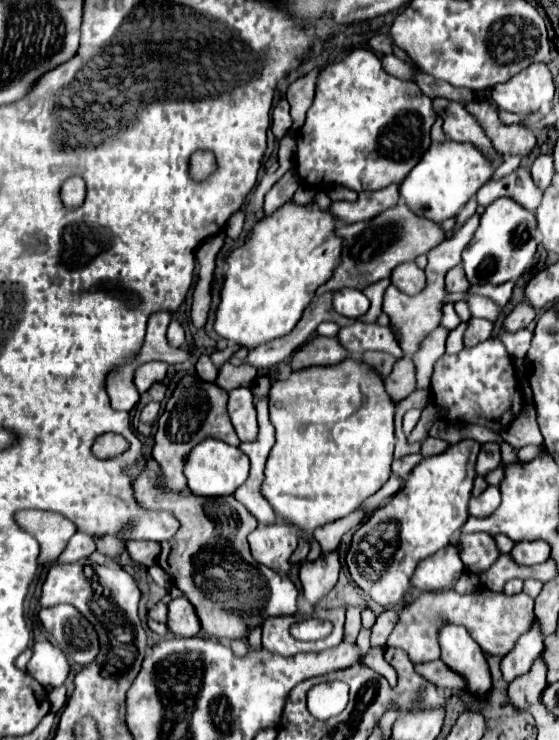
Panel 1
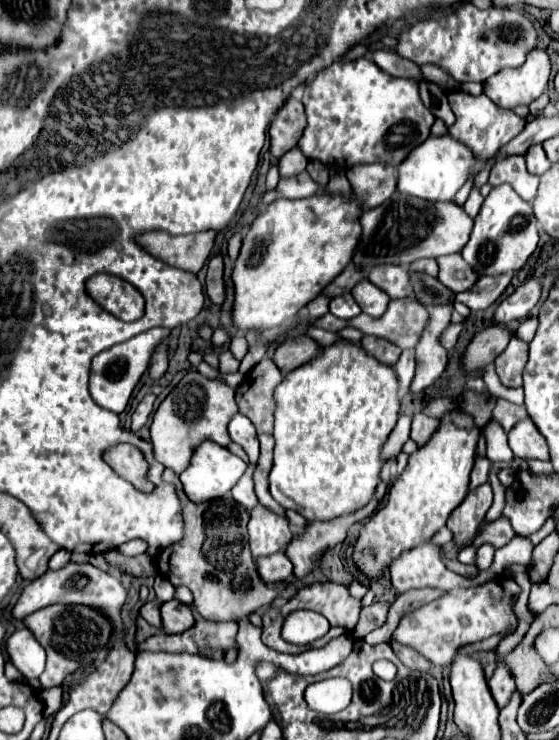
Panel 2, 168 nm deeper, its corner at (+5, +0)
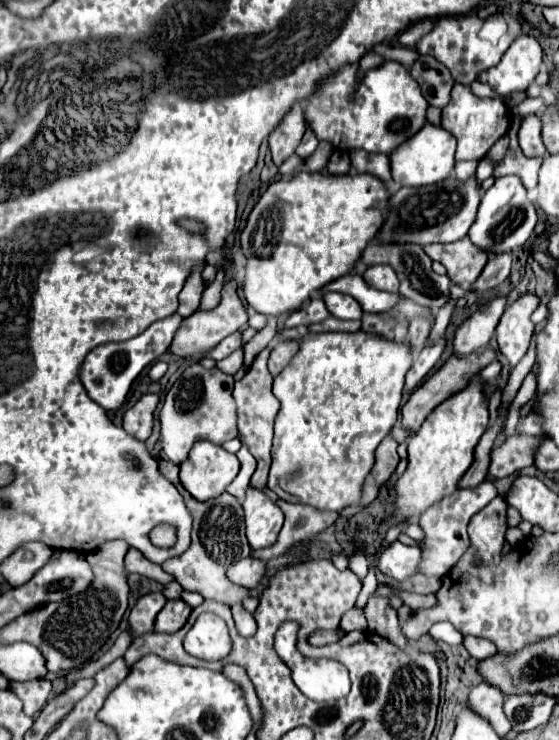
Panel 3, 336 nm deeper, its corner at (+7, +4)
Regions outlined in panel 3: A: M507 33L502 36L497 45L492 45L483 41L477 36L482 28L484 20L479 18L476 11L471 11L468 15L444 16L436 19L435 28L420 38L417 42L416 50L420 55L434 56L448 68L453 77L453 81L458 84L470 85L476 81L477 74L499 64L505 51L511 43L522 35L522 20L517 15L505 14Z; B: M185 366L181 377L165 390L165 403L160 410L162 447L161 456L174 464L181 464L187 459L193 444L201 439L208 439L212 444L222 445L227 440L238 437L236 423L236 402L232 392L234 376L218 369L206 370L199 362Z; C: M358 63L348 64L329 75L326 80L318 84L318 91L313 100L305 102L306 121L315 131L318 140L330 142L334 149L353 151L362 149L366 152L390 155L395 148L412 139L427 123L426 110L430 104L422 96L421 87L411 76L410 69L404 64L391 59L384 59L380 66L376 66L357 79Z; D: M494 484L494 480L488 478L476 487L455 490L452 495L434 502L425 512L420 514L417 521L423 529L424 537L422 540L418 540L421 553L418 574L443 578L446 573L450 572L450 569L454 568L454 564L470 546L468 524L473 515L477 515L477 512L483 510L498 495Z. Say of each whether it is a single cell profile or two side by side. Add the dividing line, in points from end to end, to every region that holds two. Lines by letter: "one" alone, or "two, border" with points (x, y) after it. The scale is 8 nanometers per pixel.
A: one
B: one
C: one
D: one

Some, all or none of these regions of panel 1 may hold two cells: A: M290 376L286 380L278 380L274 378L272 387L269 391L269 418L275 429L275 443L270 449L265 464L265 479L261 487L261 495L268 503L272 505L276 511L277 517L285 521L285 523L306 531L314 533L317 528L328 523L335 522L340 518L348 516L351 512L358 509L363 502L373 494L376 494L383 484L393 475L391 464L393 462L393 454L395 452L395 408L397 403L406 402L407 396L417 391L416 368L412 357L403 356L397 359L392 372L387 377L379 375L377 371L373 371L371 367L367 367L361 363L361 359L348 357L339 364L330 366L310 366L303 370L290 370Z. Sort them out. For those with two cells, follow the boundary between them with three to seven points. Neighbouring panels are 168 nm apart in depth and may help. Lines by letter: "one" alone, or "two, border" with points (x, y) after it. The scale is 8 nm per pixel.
A: two, border (385, 377), (384, 389), (396, 403)

